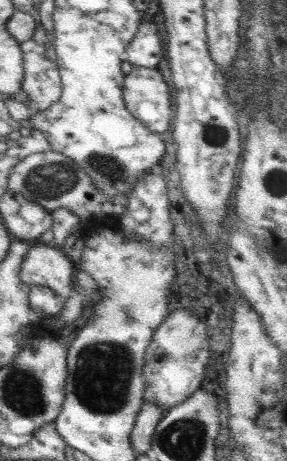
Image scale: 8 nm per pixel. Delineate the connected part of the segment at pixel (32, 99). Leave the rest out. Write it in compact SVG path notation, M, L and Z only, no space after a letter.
M38 22L30 44L22 44L24 79L22 90L28 95L28 109L44 111L56 103L62 94L62 82L57 63L47 55L47 43L54 46L55 35L48 24Z

